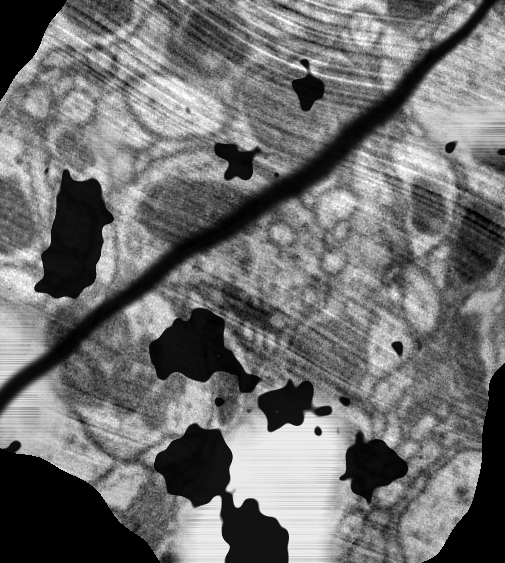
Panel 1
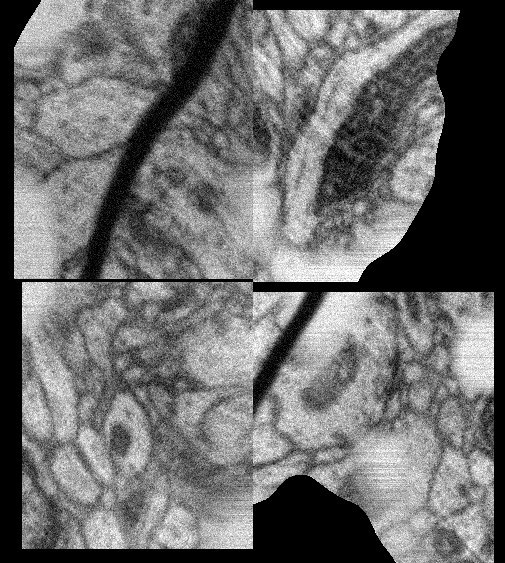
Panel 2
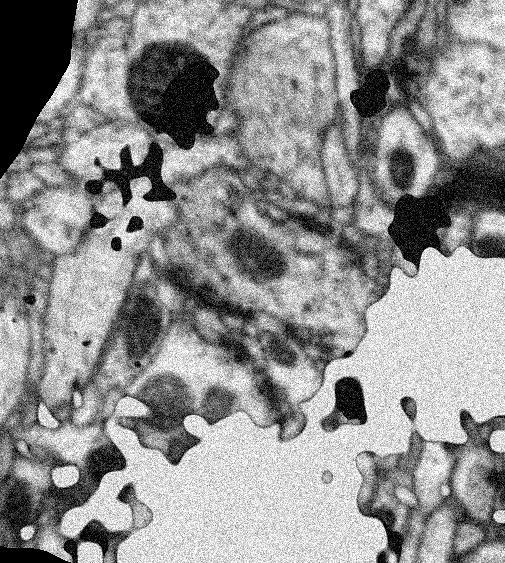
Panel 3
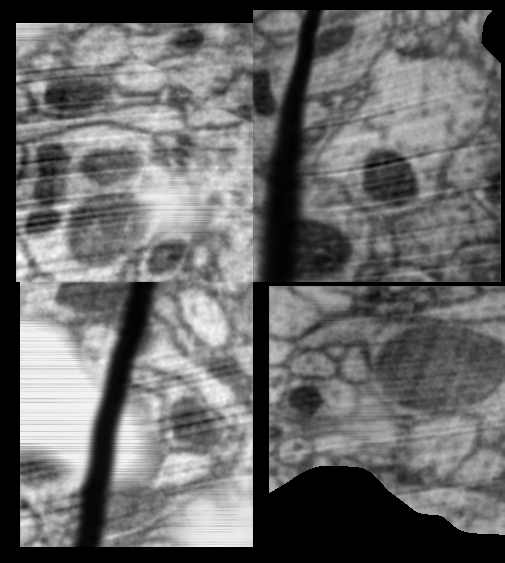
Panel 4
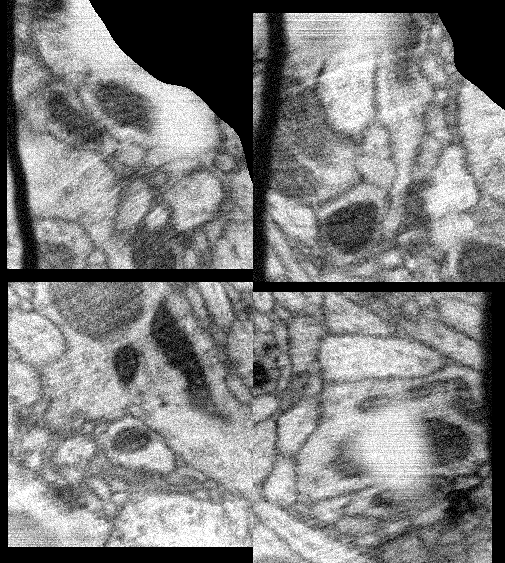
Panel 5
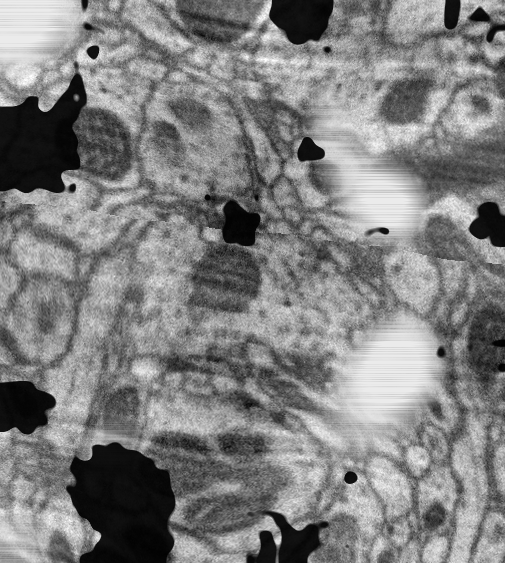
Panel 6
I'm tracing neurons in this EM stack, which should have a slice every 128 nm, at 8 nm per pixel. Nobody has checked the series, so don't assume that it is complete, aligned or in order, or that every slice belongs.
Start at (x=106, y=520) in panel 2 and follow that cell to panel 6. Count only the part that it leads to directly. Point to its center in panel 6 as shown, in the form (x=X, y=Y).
(x=412, y=271)

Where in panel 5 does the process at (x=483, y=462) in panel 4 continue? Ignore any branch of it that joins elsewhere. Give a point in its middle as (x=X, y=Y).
(x=20, y=380)

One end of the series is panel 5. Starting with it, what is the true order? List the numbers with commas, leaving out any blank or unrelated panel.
5, 4, 1, 6, 3, 2

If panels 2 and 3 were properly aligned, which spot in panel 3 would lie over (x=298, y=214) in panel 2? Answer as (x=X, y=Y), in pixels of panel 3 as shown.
(x=439, y=447)

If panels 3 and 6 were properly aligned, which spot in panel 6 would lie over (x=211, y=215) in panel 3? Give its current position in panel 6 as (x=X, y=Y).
(x=197, y=261)

